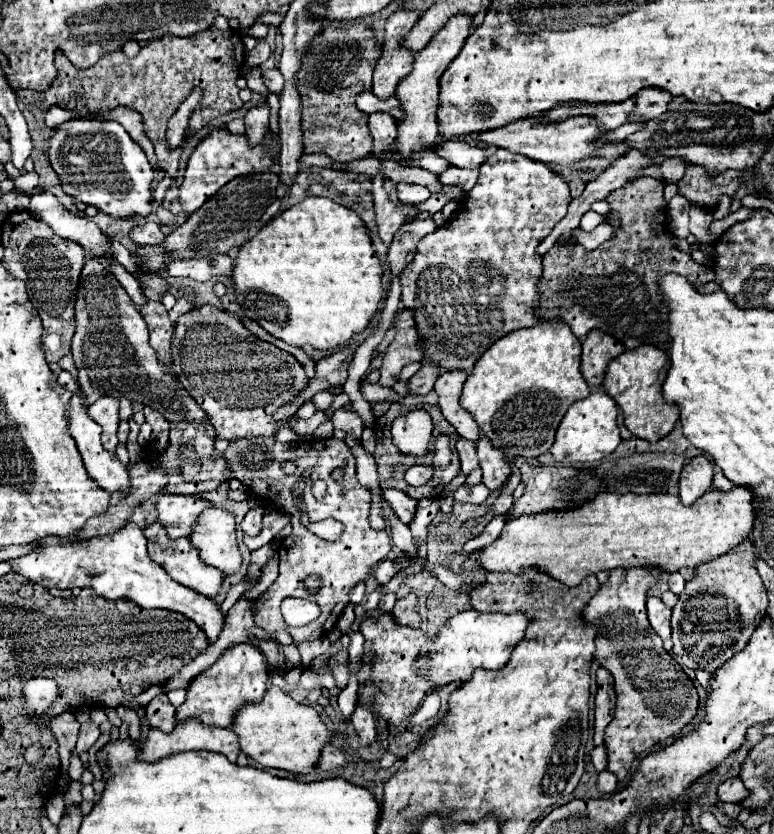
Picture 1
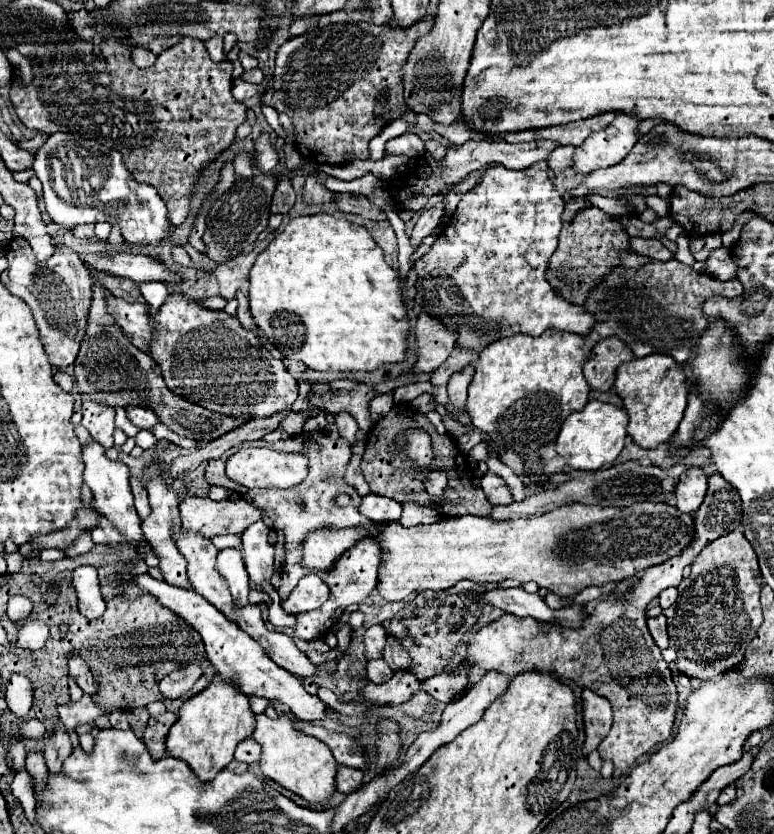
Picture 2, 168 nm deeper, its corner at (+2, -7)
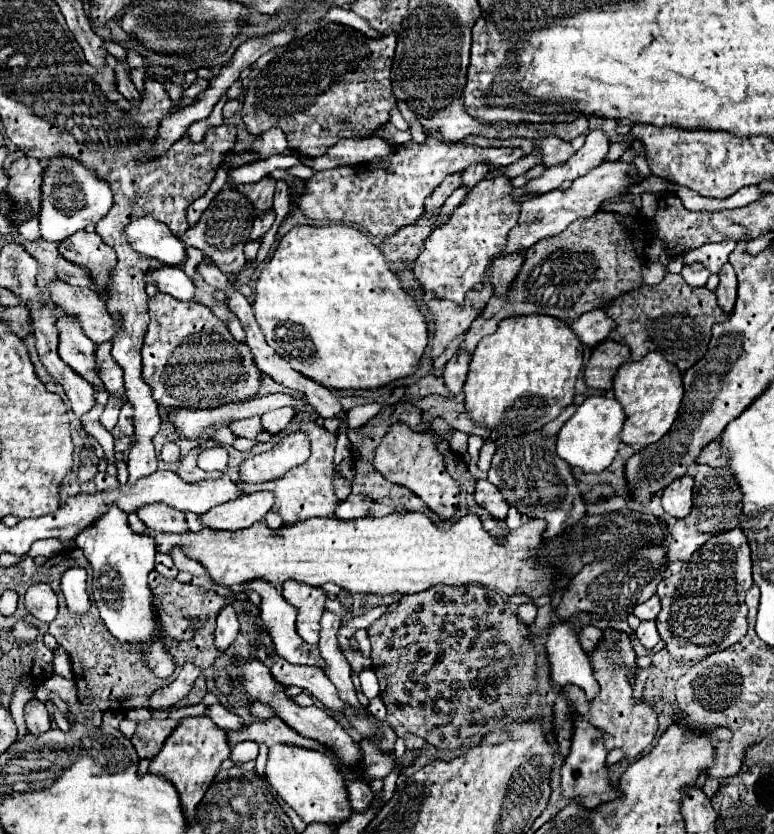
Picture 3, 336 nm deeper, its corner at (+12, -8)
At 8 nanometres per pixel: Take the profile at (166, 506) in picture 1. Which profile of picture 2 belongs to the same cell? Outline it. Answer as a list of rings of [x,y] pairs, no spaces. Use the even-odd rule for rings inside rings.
[[[184,497],[180,503],[182,525],[186,529],[202,531],[208,539],[212,535],[240,535],[262,517],[262,511],[246,499],[210,501],[206,497]]]

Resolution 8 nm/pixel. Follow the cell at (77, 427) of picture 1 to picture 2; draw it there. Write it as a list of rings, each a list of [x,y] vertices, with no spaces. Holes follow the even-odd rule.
[[[92,441],[90,445],[86,445],[82,449],[82,457],[84,457],[84,465],[86,465],[84,481],[92,489],[94,509],[100,513],[100,521],[92,529],[92,541],[98,545],[112,545],[112,547],[130,545],[136,549],[136,557],[144,559],[146,555],[140,553],[144,535],[140,529],[140,517],[134,509],[134,499],[132,499],[132,491],[130,491],[130,483],[128,483],[128,475],[130,475],[128,467],[120,461],[110,461],[104,455],[104,447],[98,445],[96,441]]]

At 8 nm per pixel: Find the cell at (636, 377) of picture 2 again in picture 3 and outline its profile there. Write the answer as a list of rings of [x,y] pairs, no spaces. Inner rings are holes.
[[[650,352],[638,362],[626,362],[614,376],[614,398],[626,412],[620,438],[630,446],[648,446],[658,442],[672,426],[682,402],[682,372],[664,360],[660,352]]]

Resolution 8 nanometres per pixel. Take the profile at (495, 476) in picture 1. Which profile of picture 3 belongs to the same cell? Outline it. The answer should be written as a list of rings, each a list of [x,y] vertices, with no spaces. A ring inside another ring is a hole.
[[[478,480],[478,482],[476,482],[474,498],[476,498],[476,502],[478,502],[482,508],[486,508],[494,518],[498,518],[498,520],[506,518],[508,504],[506,504],[506,500],[500,496],[500,490],[498,490],[494,484],[490,484],[488,480]]]

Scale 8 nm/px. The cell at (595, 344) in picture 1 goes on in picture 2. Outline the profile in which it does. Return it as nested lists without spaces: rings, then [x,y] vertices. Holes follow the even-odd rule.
[[[608,337],[592,349],[590,361],[584,365],[584,377],[592,389],[610,391],[614,387],[616,369],[632,359],[634,353],[626,347],[626,343],[622,343],[622,339]]]

